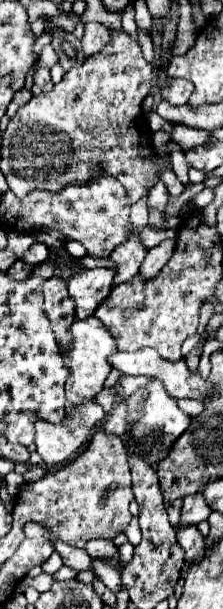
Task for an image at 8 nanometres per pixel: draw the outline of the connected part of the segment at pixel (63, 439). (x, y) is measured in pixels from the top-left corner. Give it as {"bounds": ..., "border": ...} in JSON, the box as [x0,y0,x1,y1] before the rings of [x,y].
{"bounds":[36,401,106,465],"border":[[[86,401],[74,409],[68,409],[68,423],[48,423],[48,421],[36,421],[36,451],[40,453],[40,457],[44,459],[46,465],[60,465],[68,459],[72,459],[92,437],[92,433],[96,431],[96,425],[100,427],[104,421],[106,413],[104,409],[96,403],[96,401]]]}

